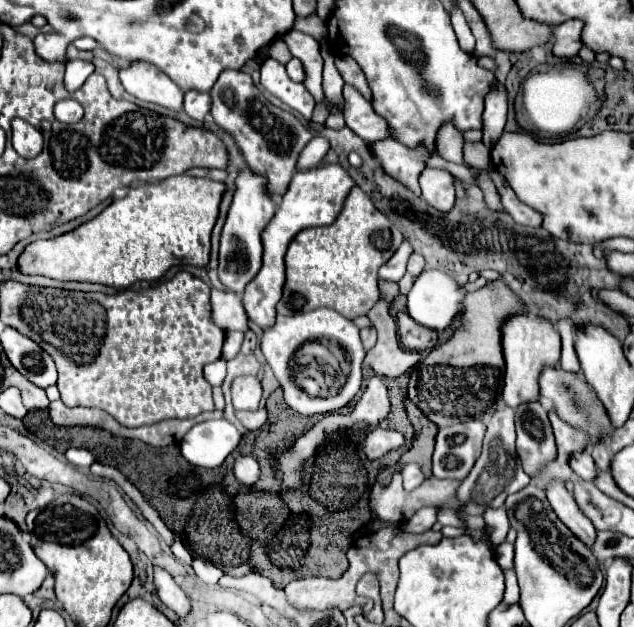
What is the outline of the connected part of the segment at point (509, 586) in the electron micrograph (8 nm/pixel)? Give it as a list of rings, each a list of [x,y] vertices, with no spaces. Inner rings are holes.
[[[513,569],[504,570],[503,572],[505,576],[505,592],[502,602],[507,605],[518,603],[520,598],[520,588],[516,574]]]

